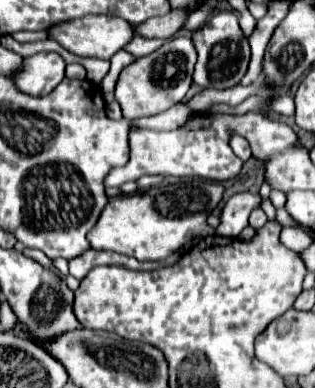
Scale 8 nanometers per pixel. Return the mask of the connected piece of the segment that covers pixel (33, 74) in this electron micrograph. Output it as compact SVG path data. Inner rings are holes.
M40 52L24 60L22 70L16 74L16 86L32 96L46 96L64 78L64 58L56 52Z

